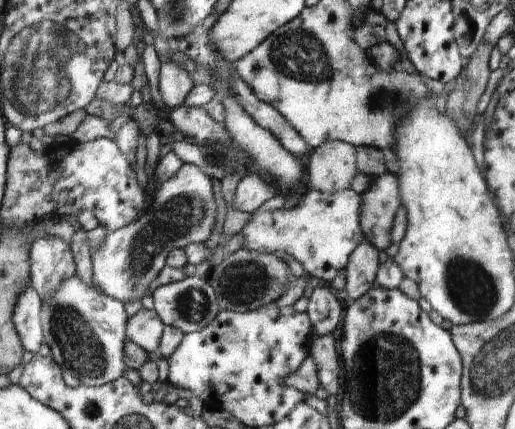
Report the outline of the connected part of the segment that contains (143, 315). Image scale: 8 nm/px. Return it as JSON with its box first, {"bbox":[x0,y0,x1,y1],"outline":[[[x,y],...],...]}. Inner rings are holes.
{"bbox":[127,308,164,353],"outline":[[[141,308],[127,319],[127,339],[138,344],[147,353],[158,353],[164,326],[154,309]]]}

